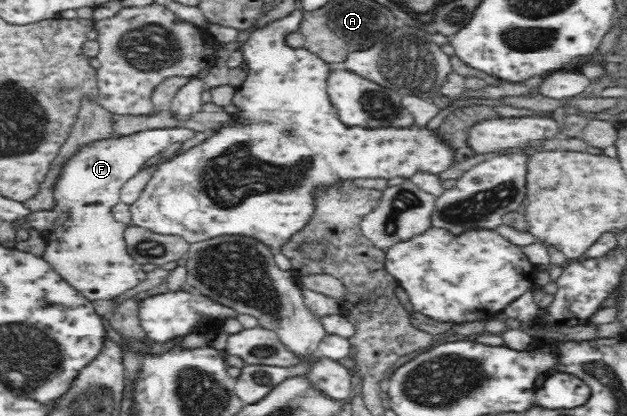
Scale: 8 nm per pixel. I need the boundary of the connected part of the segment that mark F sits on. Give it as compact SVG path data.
M179 125L159 127L85 146L64 164L54 191L55 207L51 211L31 212L26 225L47 235L48 243L74 244L74 249L45 248L42 258L86 300L116 298L145 281L147 272L125 250L123 229L126 225L113 220L109 209L120 201L120 188L140 171L143 162L171 143L183 142L191 134Z

